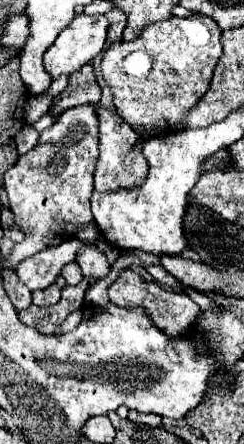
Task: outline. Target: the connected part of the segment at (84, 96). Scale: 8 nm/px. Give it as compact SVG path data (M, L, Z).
M86 64L82 66L82 70L74 72L68 80L68 86L66 90L60 94L60 98L52 104L50 108L50 116L58 116L62 114L64 110L68 108L74 108L74 106L80 106L80 104L92 104L96 106L100 102L100 86L96 84L94 80L94 72L92 72L92 66Z

